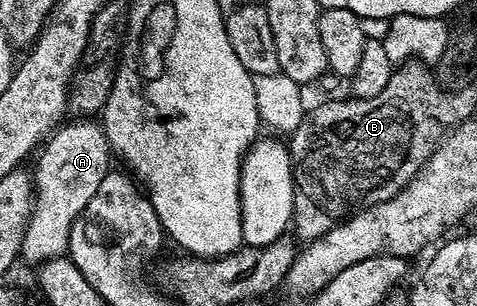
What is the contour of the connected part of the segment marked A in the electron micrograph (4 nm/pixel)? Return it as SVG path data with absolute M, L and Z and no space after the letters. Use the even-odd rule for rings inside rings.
M75 118L72 124L56 127L47 137L38 153L39 161L33 167L33 203L31 216L23 231L19 255L31 266L66 253L73 222L83 207L97 194L97 186L106 178L113 153L102 123L91 118Z

